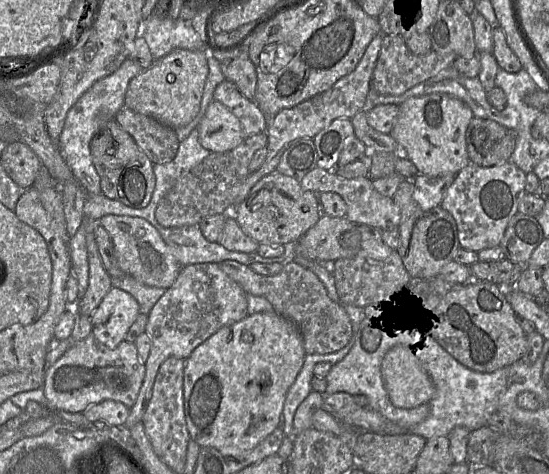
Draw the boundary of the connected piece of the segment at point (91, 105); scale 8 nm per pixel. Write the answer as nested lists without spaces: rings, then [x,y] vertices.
[[[127,58],[115,72],[95,82],[67,113],[58,147],[74,178],[87,195],[101,193],[100,178],[92,162],[90,142],[124,106],[125,94],[130,81],[143,70],[140,65]]]

